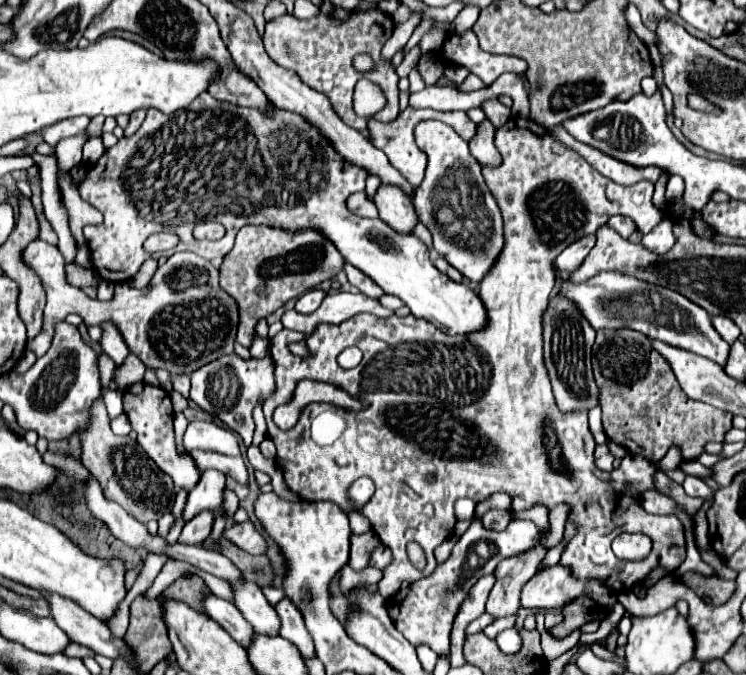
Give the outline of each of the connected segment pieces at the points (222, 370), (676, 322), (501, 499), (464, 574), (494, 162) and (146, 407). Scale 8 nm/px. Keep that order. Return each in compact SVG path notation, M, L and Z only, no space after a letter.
M232 354L232 356L218 358L216 362L210 362L208 366L202 366L190 378L192 378L190 400L194 400L202 410L210 412L212 416L218 416L230 430L240 434L246 446L250 446L252 434L254 434L252 408L258 404L258 400L266 400L274 392L276 388L274 364L268 362L268 358L242 360L236 354Z
M604 270L596 274L596 278L580 284L564 278L558 294L564 294L568 300L572 300L594 330L632 328L646 334L650 340L660 340L682 350L690 350L698 356L718 362L720 366L726 364L730 344L726 344L714 330L710 314L674 290L632 278L630 274L622 274L618 270Z
M500 492L500 494L492 494L484 504L480 504L480 506L476 506L476 510L478 510L478 514L482 516L486 510L490 510L490 508L500 508L500 510L508 510L510 508L510 504L512 504L512 496L510 494L504 494L504 492Z
M560 510L550 512L550 524L552 524L552 530L548 534L542 534L532 522L524 522L524 520L510 522L504 532L492 532L482 526L478 516L474 516L470 528L456 542L452 556L444 564L440 564L428 578L420 578L418 582L410 584L406 590L406 596L392 600L390 618L396 630L400 630L402 636L412 646L418 646L424 642L440 656L448 654L452 622L454 622L454 616L458 614L462 600L468 596L470 586L476 584L476 580L482 578L482 574L494 572L498 562L502 562L504 558L524 552L536 544L544 544L546 548L556 546L564 536L564 524L566 524L566 520L562 520L560 516Z
M488 118L478 124L476 136L470 140L470 152L484 166L498 166L502 162L494 146L494 126Z
M136 382L136 384L128 386L124 392L124 414L132 422L132 430L138 434L138 444L158 464L158 468L174 480L176 488L192 490L196 486L196 482L200 480L200 472L190 456L178 456L178 452L176 452L174 426L172 426L174 410L172 410L170 394L158 386L152 386L146 382Z

